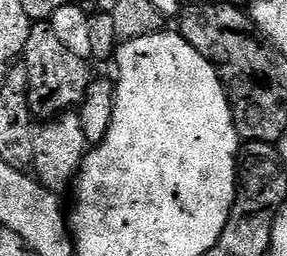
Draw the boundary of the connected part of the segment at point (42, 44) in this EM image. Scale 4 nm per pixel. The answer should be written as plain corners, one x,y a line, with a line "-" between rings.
38,20
31,25
28,44
24,51
24,65
28,72
26,95
30,112
38,120
57,118
60,114
73,111
86,95
92,73
87,59
76,56
56,36
49,21

